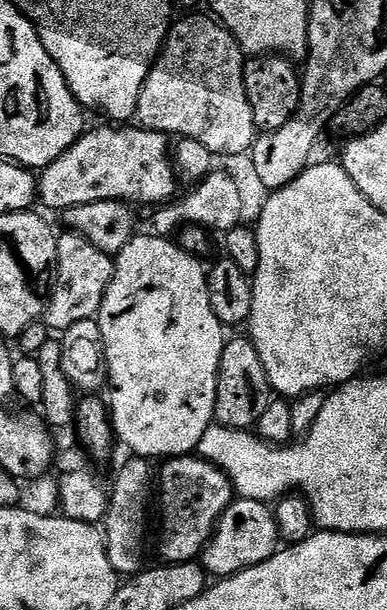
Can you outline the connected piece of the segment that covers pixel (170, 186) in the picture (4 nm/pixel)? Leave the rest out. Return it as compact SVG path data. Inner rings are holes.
M142 127L111 128L115 129L88 128L69 151L41 170L38 174L41 205L43 201L45 208L56 211L98 201L158 207L170 202L180 192L177 165L171 162L171 153L167 150L168 134Z

